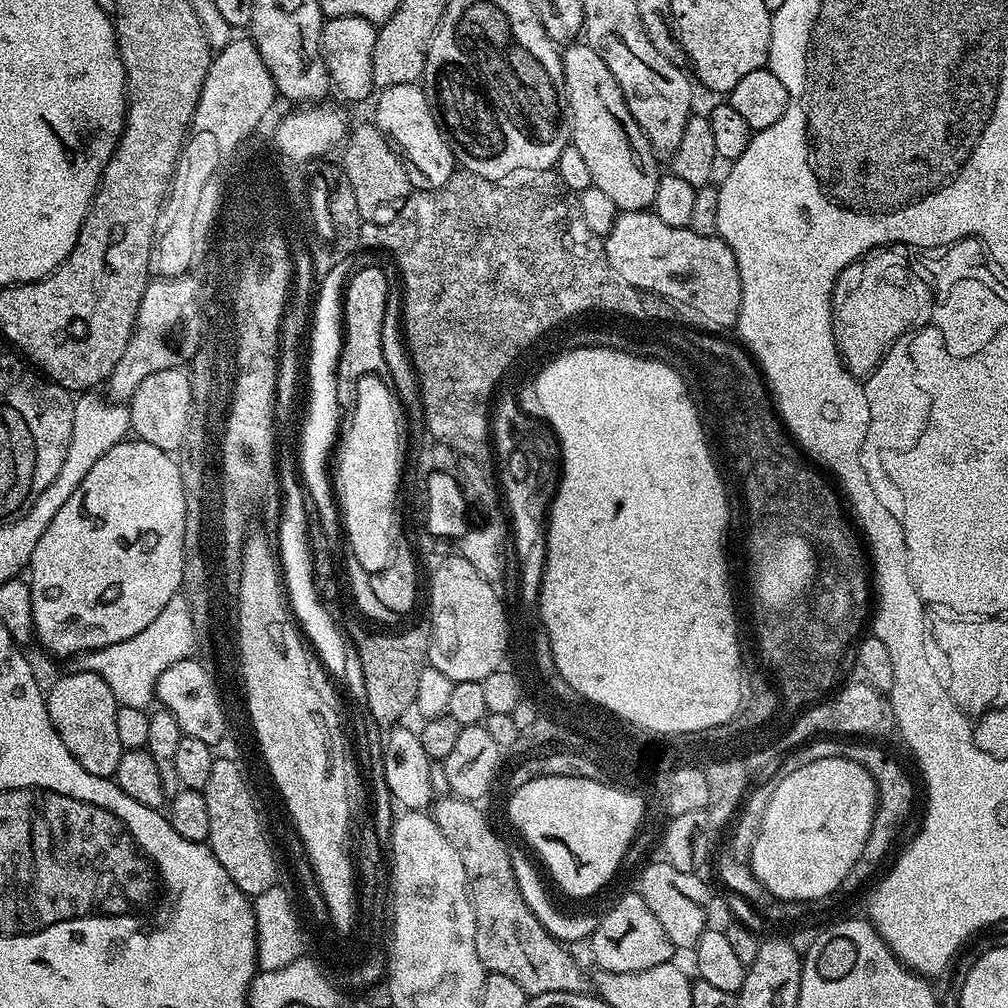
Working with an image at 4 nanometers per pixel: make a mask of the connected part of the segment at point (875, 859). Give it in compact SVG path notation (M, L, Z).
M816 738L811 742L787 753L783 757L782 768L784 772L793 772L800 767L808 765L810 762L818 762L818 758L830 758L831 756L847 756L848 759L858 762L872 775L872 780L876 784L876 813L872 829L868 835L866 846L854 862L850 870L852 884L840 883L840 892L844 894L856 894L861 891L863 884L872 876L872 871L884 860L884 855L892 848L892 843L896 840L896 835L904 828L904 823L908 820L908 815L912 812L912 803L916 800L916 792L912 789L912 780L904 773L904 768L887 752L884 748L879 748L876 742L849 742L844 738Z

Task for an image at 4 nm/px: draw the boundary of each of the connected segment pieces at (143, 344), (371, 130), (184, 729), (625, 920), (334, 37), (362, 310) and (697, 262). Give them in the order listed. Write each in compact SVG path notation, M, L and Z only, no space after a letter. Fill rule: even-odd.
M156 278L149 283L142 294L142 302L138 306L136 326L132 330L132 337L126 346L126 354L118 358L114 370L106 381L108 388L107 399L113 404L127 405L134 390L142 382L158 370L170 370L172 361L176 360L176 350L168 348L168 332L176 332L180 327L178 308L183 306L191 295L191 288L186 284L165 284L162 278Z
M375 123L360 124L351 132L352 129L342 144L342 167L346 178L350 178L350 187L353 188L354 198L358 202L360 219L365 225L372 224L371 226L383 226L394 222L405 200L413 191L410 178L398 154L390 146L388 139L376 129Z
M193 659L174 662L170 670L165 670L156 683L156 700L166 710L170 710L174 718L178 718L178 726L183 735L216 746L230 732L215 675Z
M638 894L624 896L608 913L599 917L599 924L590 937L596 968L606 972L637 972L662 966L673 959L674 949L666 930Z
M330 16L325 19L320 35L320 57L328 71L328 82L333 93L337 92L344 100L356 104L368 95L373 95L376 83L374 82L374 42L376 41L377 25L371 24L366 18L357 16Z
M360 268L347 277L343 299L343 344L337 362L338 406L345 417L352 417L358 398L358 382L373 376L380 384L391 385L390 370L386 370L386 358L382 354L382 326L386 314L386 302L390 299L388 276L380 268Z
M651 210L642 212L620 212L617 215L610 234L604 240L604 249L608 255L610 266L630 282L630 286L639 288L641 293L653 292L656 296L665 296L668 300L677 300L688 308L693 308L704 320L717 324L720 328L728 328L740 318L742 302L742 282L738 262L730 250L730 246L719 235L703 236L690 227L675 228L666 226Z

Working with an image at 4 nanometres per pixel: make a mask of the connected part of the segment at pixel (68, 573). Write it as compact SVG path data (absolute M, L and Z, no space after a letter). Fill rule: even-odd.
M125 438L106 450L90 466L90 474L78 482L74 494L62 502L34 546L30 587L35 639L40 639L46 651L71 658L114 642L126 642L150 626L162 606L181 591L185 525L182 478L177 461L169 453L139 438Z

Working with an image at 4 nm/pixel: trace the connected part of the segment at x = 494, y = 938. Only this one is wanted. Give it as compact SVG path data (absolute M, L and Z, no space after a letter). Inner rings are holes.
M447 798L440 805L435 805L434 819L442 834L446 834L446 842L454 846L458 858L462 858L462 866L466 870L468 879L468 897L474 910L474 946L478 950L478 958L482 962L485 973L506 974L513 982L518 982L522 990L529 997L547 992L584 992L584 976L576 965L576 960L567 952L569 950L563 943L556 940L542 926L542 923L531 912L530 906L518 888L518 881L511 865L509 845L500 841L498 833L492 829L490 821L484 817L479 803Z

